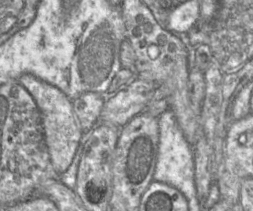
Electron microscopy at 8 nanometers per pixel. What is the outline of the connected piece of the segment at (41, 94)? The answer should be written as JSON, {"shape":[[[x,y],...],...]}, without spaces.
{"shape":[[[22,74],[18,81],[28,90],[38,106],[52,166],[58,174],[61,174],[71,165],[83,134],[73,110],[72,100],[59,88],[32,74]]]}

